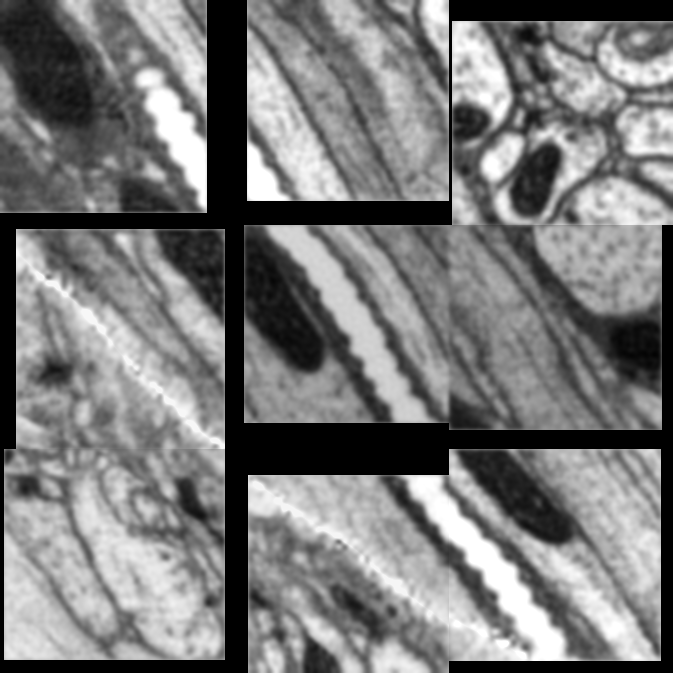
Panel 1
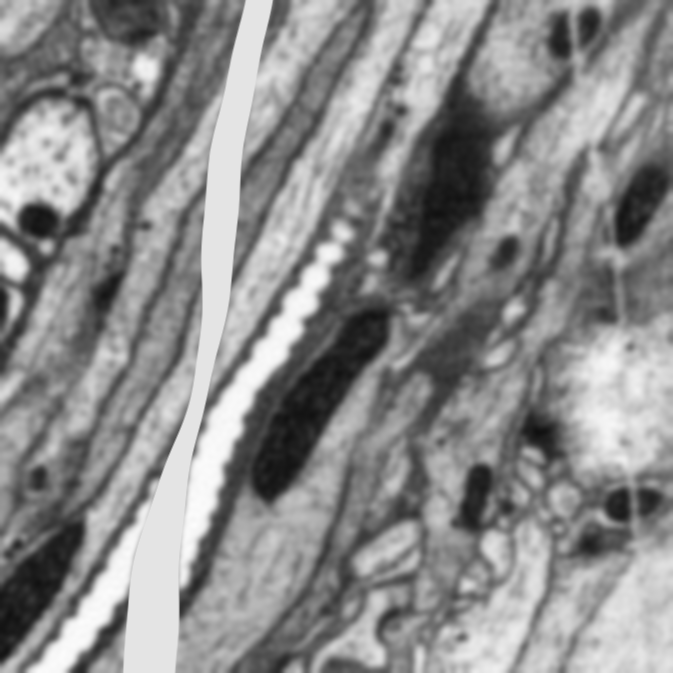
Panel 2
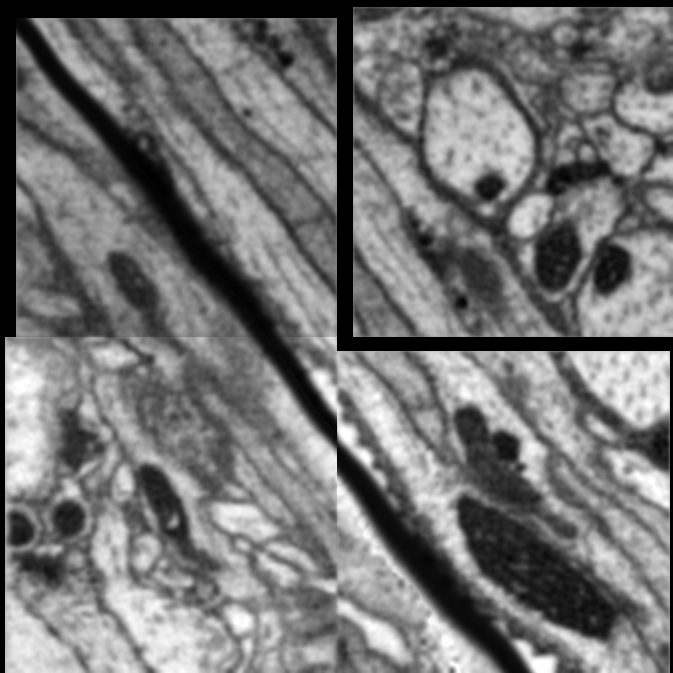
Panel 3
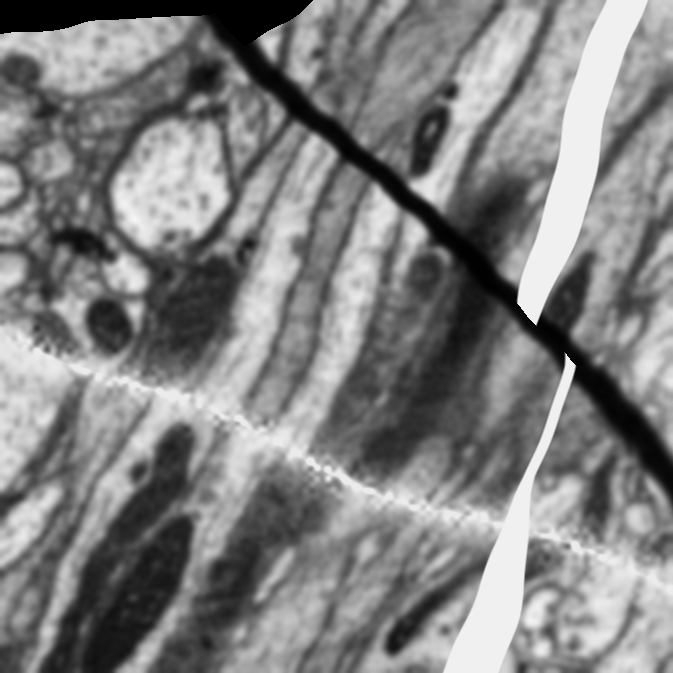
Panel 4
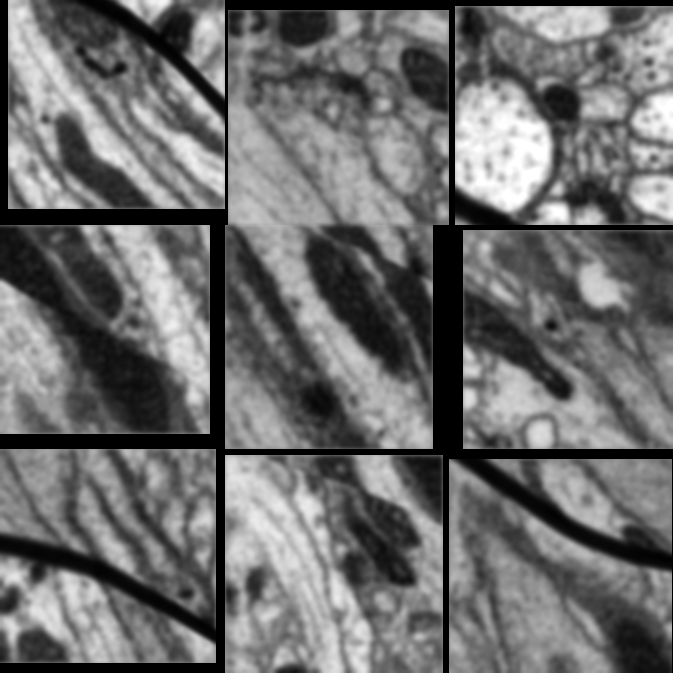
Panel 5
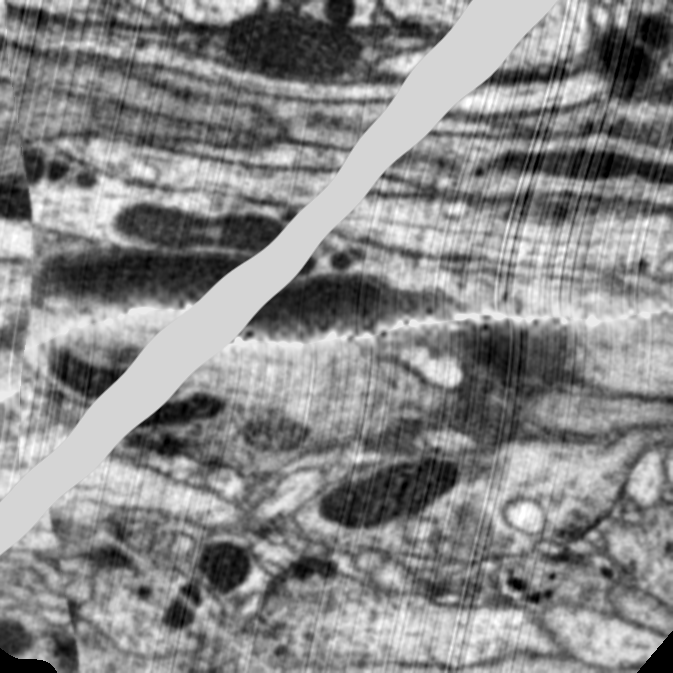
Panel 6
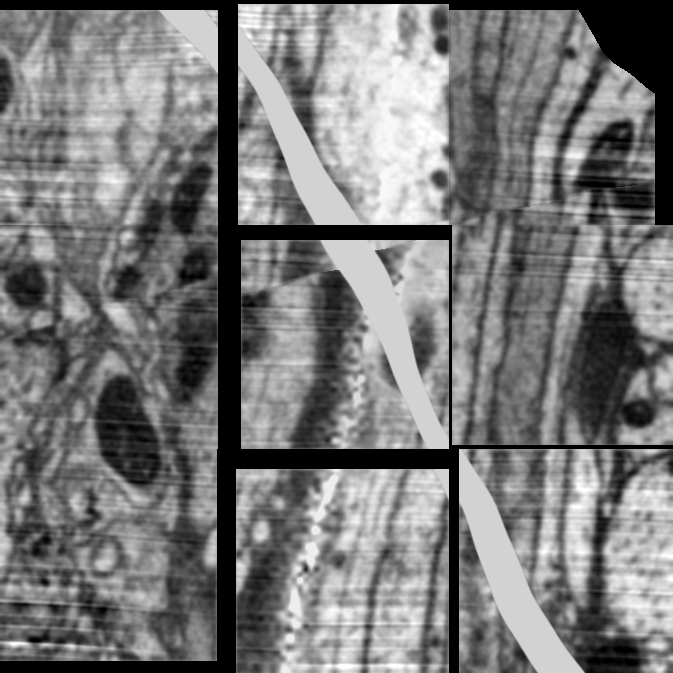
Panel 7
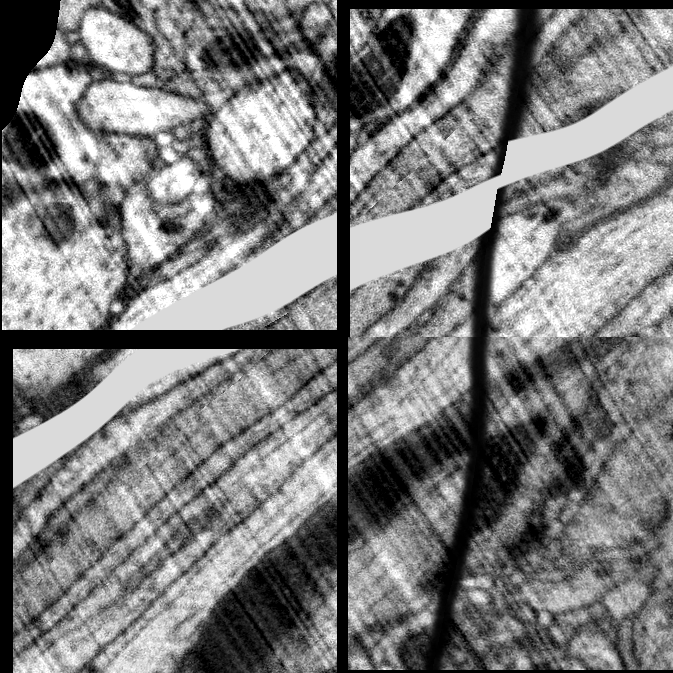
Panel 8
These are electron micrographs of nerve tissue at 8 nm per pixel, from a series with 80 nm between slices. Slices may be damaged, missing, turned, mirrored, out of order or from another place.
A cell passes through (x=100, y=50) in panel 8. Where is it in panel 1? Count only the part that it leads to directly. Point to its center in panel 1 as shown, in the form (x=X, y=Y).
(x=644, y=51)

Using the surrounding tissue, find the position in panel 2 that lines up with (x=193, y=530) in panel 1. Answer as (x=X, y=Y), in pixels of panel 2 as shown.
(x=431, y=600)

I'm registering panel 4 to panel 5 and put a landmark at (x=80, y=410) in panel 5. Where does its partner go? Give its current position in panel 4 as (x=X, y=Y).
(x=440, y=473)

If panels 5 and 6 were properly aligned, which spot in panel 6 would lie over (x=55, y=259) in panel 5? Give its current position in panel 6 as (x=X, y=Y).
(x=201, y=248)

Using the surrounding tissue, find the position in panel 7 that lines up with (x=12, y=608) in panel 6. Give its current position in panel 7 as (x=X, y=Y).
(x=15, y=90)

